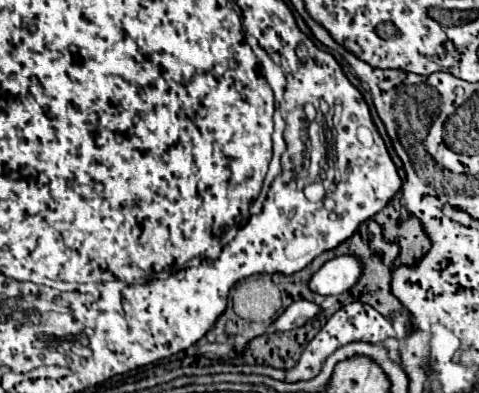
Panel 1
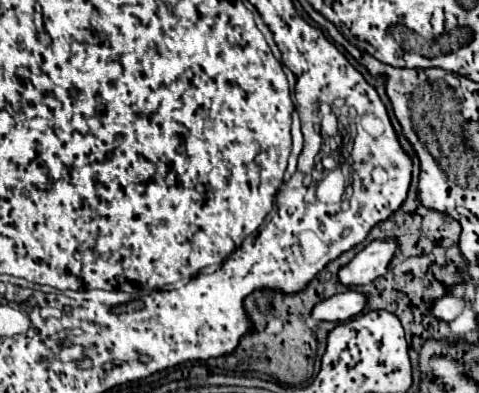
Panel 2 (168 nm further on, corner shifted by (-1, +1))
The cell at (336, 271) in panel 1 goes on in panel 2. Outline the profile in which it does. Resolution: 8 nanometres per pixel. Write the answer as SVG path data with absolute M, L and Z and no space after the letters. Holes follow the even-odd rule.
M393 237L369 243L357 257L339 271L339 281L343 285L367 285L377 277L387 273L389 263L397 255L399 245Z

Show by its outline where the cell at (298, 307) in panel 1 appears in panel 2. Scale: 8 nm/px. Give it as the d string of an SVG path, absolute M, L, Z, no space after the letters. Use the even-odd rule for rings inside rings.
M345 291L339 295L333 295L313 307L311 317L319 321L349 321L357 313L361 313L367 305L369 297L361 291Z

